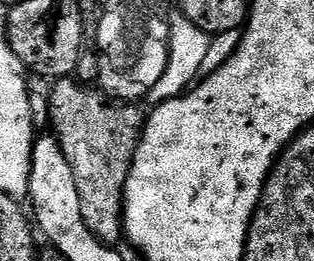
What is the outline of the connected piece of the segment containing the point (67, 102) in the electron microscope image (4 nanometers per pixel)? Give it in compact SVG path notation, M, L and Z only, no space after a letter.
M67 77L53 84L54 92L50 95L50 123L54 126L52 135L58 140L59 147L71 166L85 225L99 241L114 245L118 243L117 239L121 240L124 235L126 182L132 169L132 161L136 157L138 143L142 140L144 115L134 108L137 106L127 105L122 101L111 101L101 90L93 86L85 87L82 83L73 83L74 81L73 78Z

